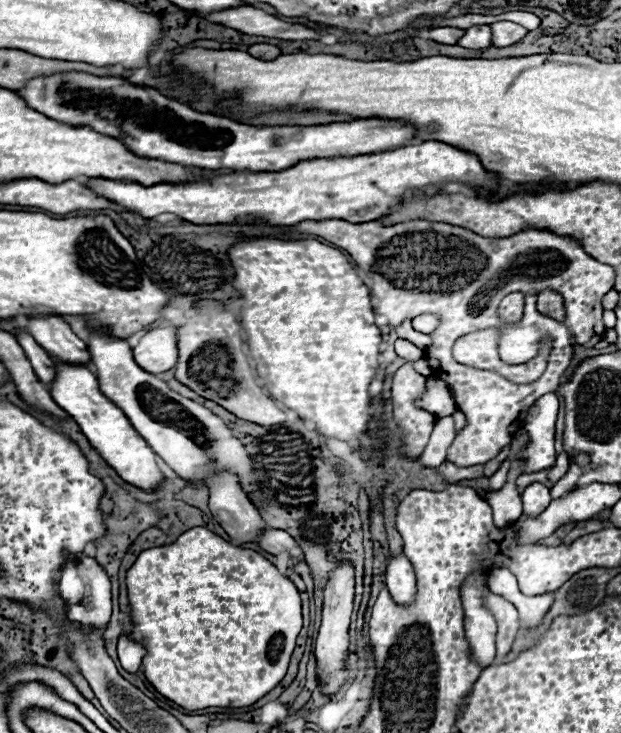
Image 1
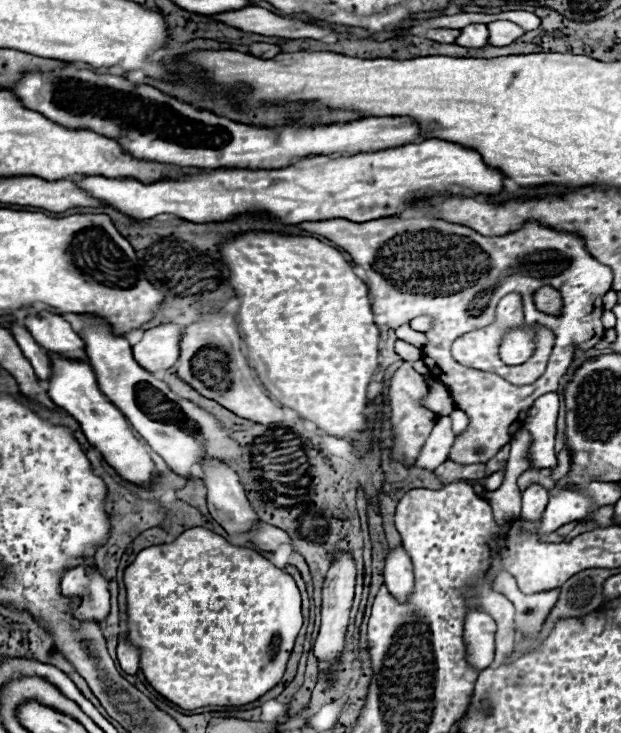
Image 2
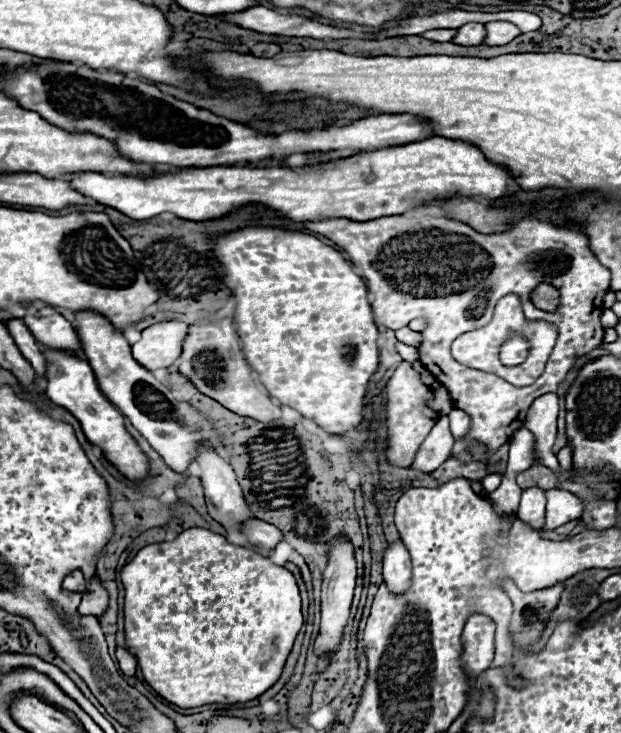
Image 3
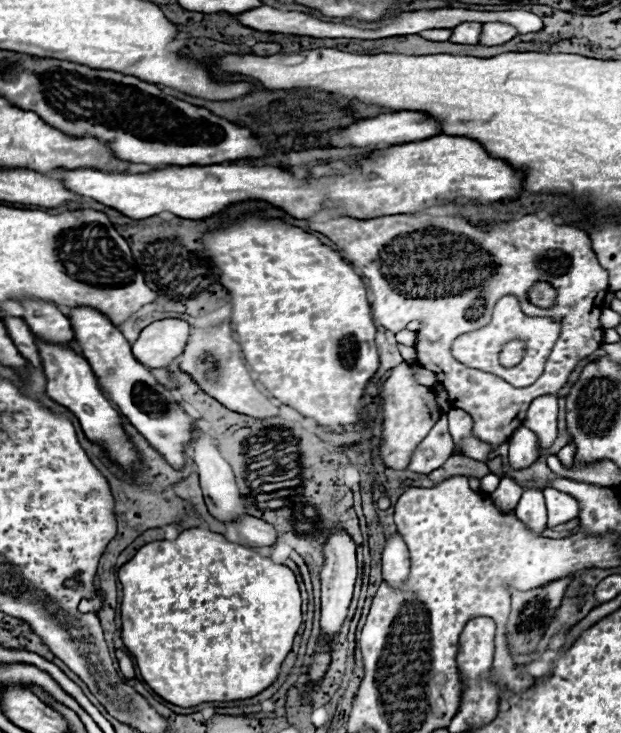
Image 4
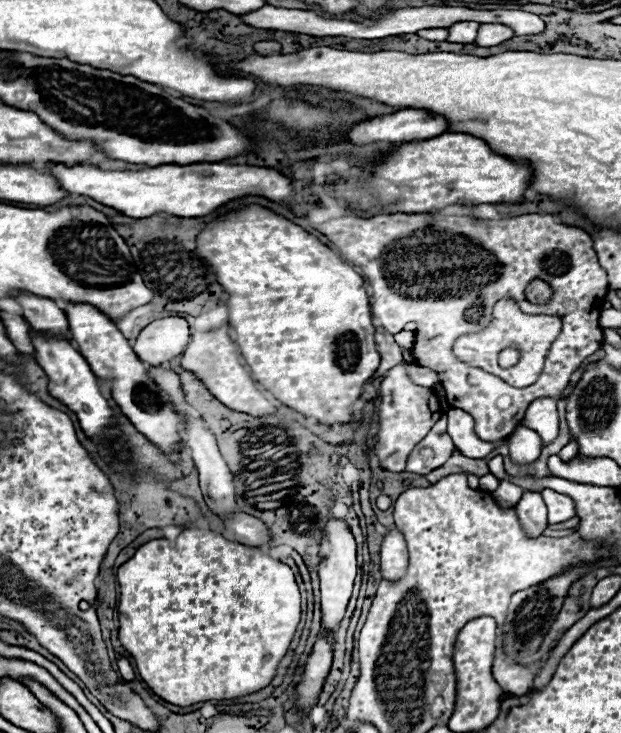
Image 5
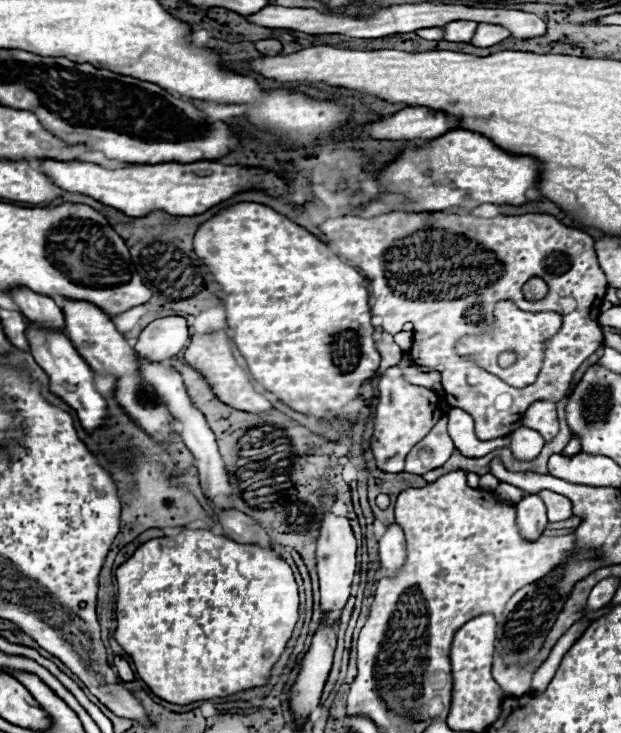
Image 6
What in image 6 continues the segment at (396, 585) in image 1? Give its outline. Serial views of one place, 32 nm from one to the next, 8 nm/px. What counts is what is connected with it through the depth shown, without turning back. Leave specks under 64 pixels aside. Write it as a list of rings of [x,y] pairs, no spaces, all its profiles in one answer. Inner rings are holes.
[[[392,524],[380,538],[380,560],[386,576],[394,576],[406,562],[406,542],[400,526]]]

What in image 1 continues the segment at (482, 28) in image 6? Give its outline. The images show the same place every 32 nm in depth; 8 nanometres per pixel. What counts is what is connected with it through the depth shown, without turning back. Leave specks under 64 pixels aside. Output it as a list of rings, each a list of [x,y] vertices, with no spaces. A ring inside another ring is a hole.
[[[496,22],[492,24],[492,36],[494,36],[494,46],[512,46],[520,42],[528,34],[526,28],[514,22]]]

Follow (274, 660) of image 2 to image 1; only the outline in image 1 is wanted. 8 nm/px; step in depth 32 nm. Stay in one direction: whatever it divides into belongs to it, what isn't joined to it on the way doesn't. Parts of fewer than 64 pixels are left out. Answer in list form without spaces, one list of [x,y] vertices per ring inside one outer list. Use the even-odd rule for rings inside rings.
[[[198,526],[198,528],[192,528],[192,530],[184,532],[170,546],[160,546],[160,548],[144,550],[138,556],[138,560],[134,562],[134,566],[126,572],[126,586],[128,586],[130,608],[132,608],[132,638],[136,642],[140,642],[148,650],[144,660],[142,660],[144,676],[168,700],[180,704],[186,710],[200,710],[200,708],[210,708],[210,706],[242,708],[242,706],[250,706],[250,704],[258,702],[260,698],[264,698],[284,678],[284,674],[288,670],[288,664],[290,664],[292,650],[296,646],[296,638],[298,638],[300,628],[302,628],[300,594],[298,594],[296,586],[292,584],[292,580],[282,576],[278,572],[278,568],[270,560],[266,560],[262,554],[258,554],[254,550],[236,548],[236,546],[228,544],[224,538],[220,538],[218,534],[210,532],[208,528]]]

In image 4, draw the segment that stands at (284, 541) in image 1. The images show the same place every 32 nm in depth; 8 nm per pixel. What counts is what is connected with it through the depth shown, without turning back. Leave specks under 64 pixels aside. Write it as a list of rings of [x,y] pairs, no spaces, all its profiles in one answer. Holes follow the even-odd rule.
[[[244,516],[234,522],[238,534],[250,544],[250,546],[274,546],[278,540],[276,530],[270,524],[264,524],[260,518]]]

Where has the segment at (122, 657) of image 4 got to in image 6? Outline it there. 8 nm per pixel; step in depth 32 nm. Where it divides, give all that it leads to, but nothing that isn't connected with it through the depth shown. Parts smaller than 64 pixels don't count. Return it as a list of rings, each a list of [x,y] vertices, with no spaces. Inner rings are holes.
[[[116,656],[116,658],[114,658],[114,664],[116,664],[116,668],[118,668],[118,676],[120,676],[124,682],[132,682],[132,680],[134,680],[134,672],[132,672],[130,664],[128,664],[124,658]]]

